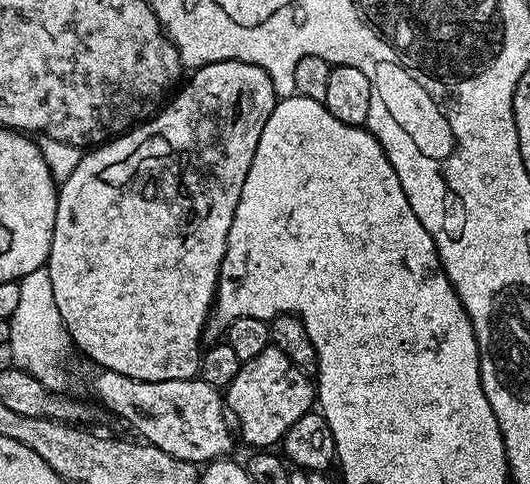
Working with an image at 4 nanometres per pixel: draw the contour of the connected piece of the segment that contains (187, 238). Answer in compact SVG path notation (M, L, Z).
M215 61L211 65L196 68L190 75L193 76L190 77L189 84L187 79L184 86L152 119L138 123L132 131L118 135L108 143L86 150L79 165L75 165L75 173L60 180L57 192L55 233L47 264L49 291L53 294L50 295L51 302L55 309L59 309L59 317L63 317L63 325L68 329L72 346L76 350L78 347L91 362L98 363L96 366L100 370L123 373L123 377L135 377L135 381L198 378L203 347L201 334L206 334L213 301L217 297L217 278L227 249L227 233L235 217L235 205L239 205L239 193L243 193L243 181L247 181L247 169L251 169L251 157L255 157L255 145L259 145L263 125L267 125L267 117L271 117L275 105L279 102L279 94L277 95L276 89L273 88L274 76L259 69L259 65L249 65L247 61Z

